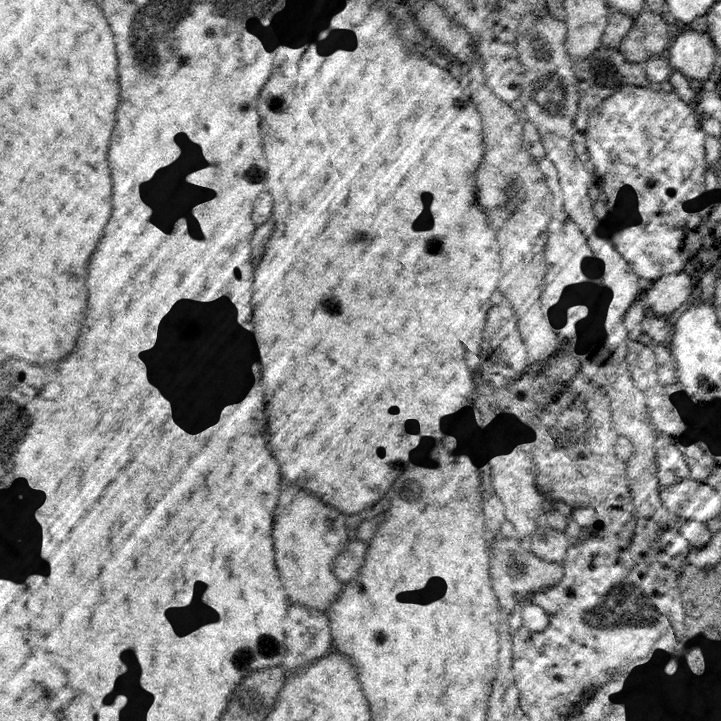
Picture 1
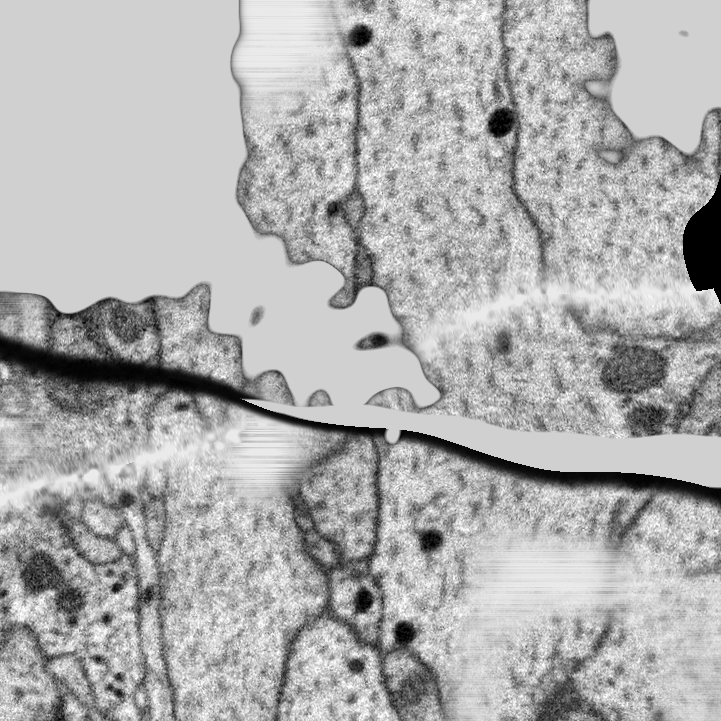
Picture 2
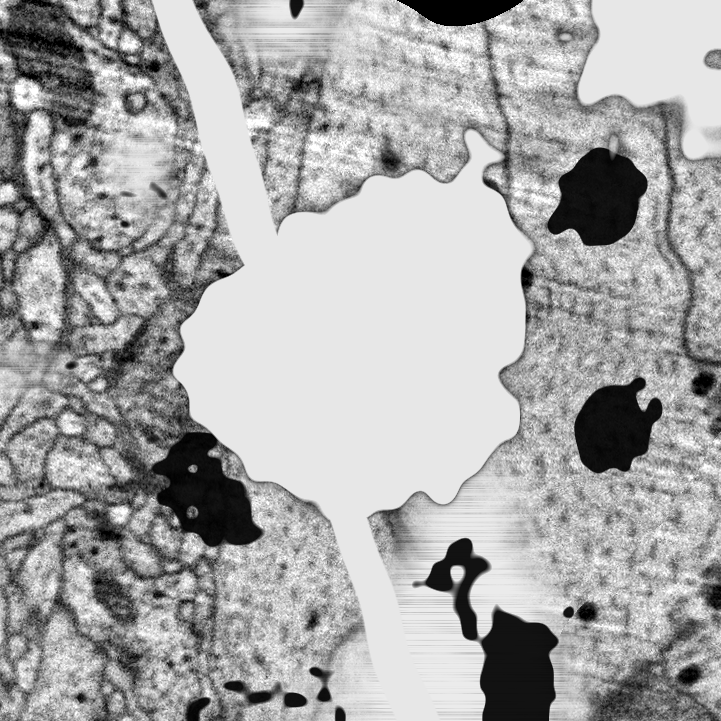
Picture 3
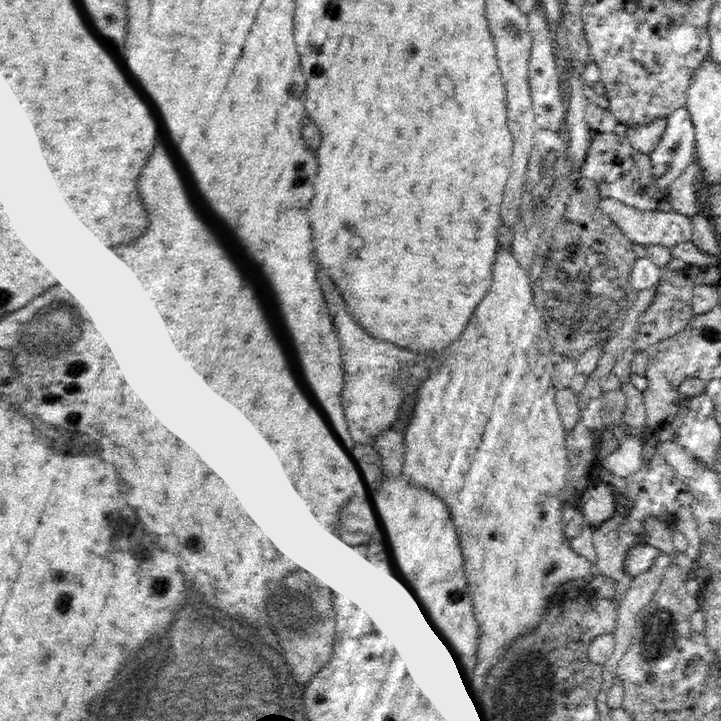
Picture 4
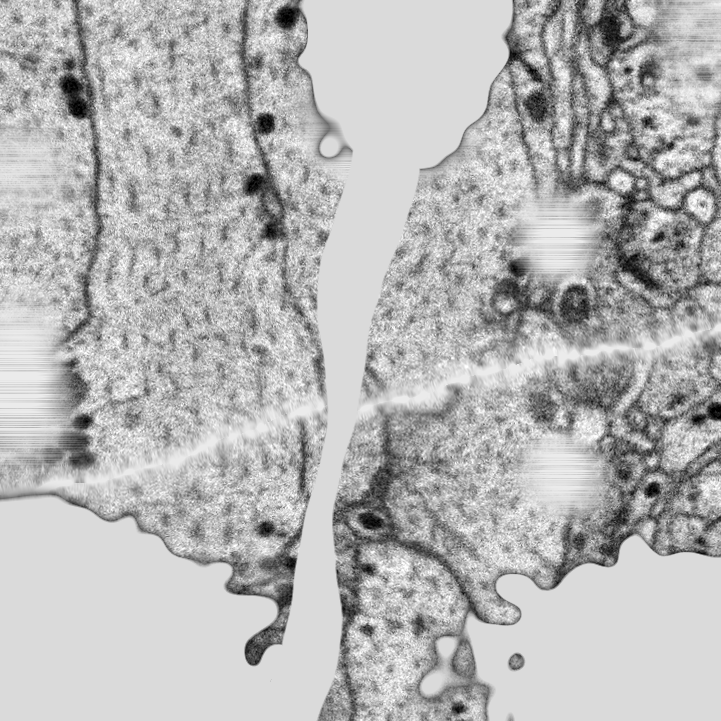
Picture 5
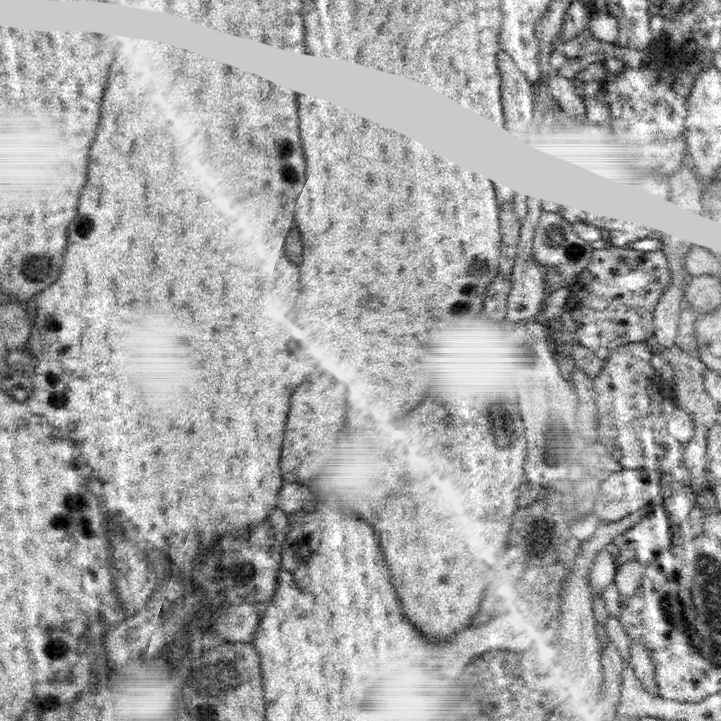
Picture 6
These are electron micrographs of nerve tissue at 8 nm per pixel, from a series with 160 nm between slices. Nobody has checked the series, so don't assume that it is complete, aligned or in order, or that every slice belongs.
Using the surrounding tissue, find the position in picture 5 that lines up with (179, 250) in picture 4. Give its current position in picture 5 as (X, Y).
(128, 355)

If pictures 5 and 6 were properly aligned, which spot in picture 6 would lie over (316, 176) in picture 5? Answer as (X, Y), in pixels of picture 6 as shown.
(338, 225)

